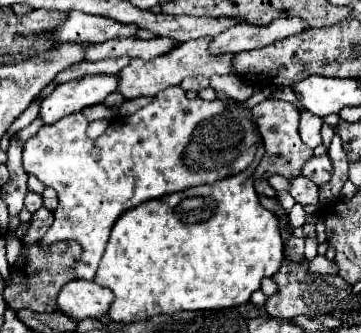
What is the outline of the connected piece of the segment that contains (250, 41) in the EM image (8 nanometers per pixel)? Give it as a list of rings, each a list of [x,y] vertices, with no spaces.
[[[286,17],[286,19],[274,19],[274,23],[266,27],[238,23],[230,27],[228,31],[216,35],[208,47],[212,55],[224,55],[224,53],[242,53],[250,49],[266,47],[274,41],[284,39],[286,35],[296,35],[306,29],[306,23],[298,17]]]

